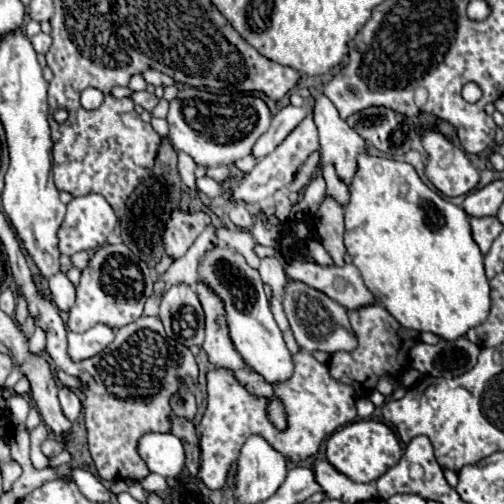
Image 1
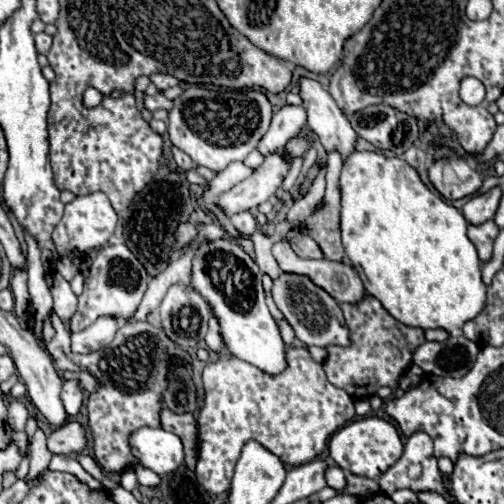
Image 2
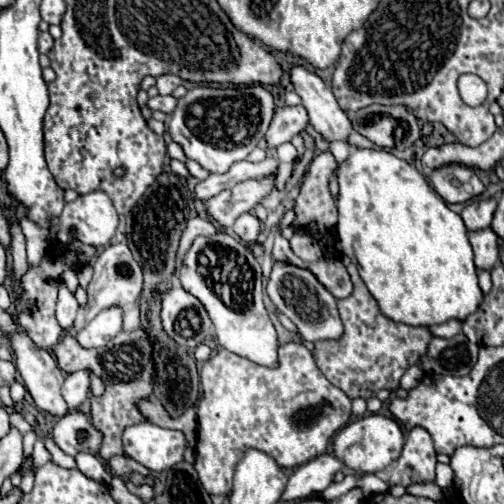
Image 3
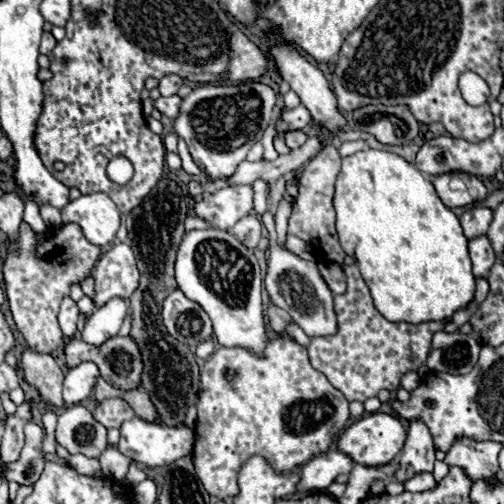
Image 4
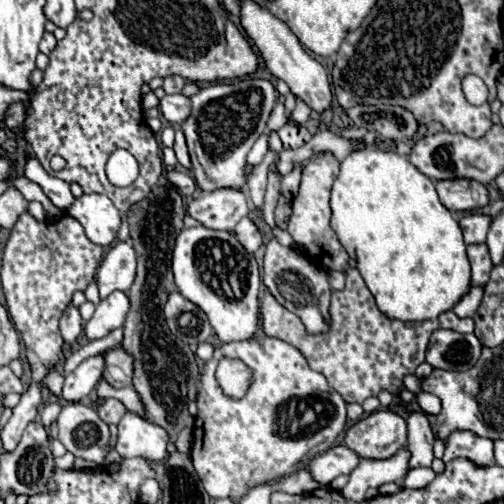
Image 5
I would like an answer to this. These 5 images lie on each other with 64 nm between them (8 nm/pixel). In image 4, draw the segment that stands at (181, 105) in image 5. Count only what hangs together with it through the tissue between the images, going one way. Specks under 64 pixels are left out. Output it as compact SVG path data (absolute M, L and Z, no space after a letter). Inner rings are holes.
M160 96L160 98L154 102L154 108L160 110L164 116L168 116L168 118L172 118L172 120L176 118L178 106L180 106L180 96L168 96L168 98Z

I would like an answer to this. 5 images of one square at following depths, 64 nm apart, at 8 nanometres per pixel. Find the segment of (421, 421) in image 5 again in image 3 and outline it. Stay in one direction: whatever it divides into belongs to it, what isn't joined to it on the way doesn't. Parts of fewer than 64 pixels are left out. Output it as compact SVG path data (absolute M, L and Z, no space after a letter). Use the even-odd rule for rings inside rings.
M412 428L408 432L404 450L396 464L390 468L390 478L388 486L404 486L408 488L410 484L426 484L436 480L436 452L434 452L434 442L430 434L424 428Z

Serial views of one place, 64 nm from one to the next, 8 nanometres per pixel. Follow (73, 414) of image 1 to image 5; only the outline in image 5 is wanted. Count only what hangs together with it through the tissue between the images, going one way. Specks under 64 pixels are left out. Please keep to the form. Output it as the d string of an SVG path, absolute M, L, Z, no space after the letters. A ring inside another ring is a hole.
M100 354L86 358L74 372L66 374L62 398L66 402L80 402L84 396L88 396L96 388L100 380L98 372L102 372L102 368L104 368L104 358Z

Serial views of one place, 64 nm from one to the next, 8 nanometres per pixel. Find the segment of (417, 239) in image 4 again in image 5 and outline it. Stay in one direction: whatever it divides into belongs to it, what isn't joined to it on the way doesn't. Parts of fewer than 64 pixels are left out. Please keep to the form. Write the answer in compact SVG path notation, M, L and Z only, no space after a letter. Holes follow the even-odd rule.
M358 150L358 152L352 152L340 164L340 174L338 174L338 178L334 180L334 186L332 186L330 206L332 206L332 228L338 234L338 240L344 246L344 250L354 252L356 268L360 270L368 290L376 298L376 306L380 308L380 312L384 316L394 318L394 320L404 320L404 322L434 320L440 314L452 310L470 292L470 262L468 262L468 256L466 256L466 242L462 238L462 230L460 230L458 222L454 220L452 212L440 202L440 198L438 198L438 194L434 190L434 182L428 176L424 176L414 164L410 164L410 160L406 156L400 156L396 152L384 152L384 150Z

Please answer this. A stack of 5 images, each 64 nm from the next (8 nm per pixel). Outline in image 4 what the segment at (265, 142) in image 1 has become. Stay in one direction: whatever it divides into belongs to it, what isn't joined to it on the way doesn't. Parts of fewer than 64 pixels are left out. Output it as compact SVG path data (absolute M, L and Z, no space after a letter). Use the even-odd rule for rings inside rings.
M300 104L296 108L282 108L280 118L276 120L276 132L278 136L292 132L292 130L304 130L310 124L310 112Z

